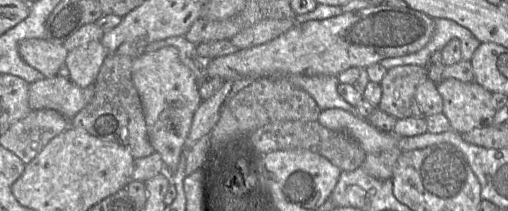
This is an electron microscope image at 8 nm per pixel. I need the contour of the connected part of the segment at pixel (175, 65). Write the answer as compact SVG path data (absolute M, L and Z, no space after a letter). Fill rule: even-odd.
M165 46L145 51L132 60L131 78L141 99L148 139L172 175L177 169L193 116L202 98L193 72L179 58L178 50Z

